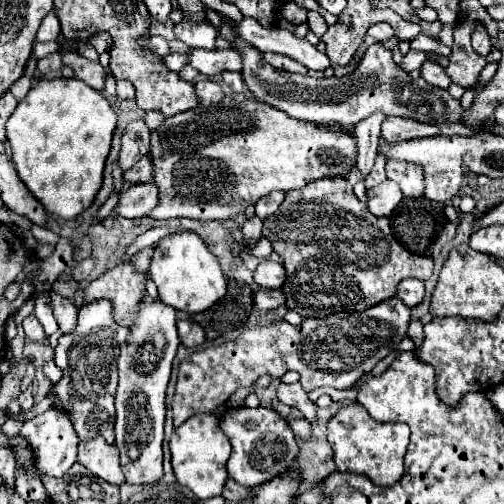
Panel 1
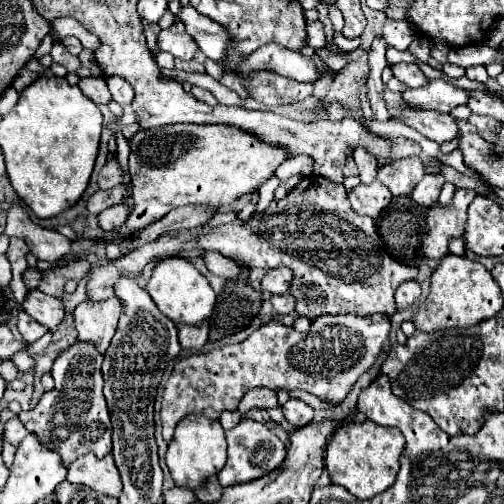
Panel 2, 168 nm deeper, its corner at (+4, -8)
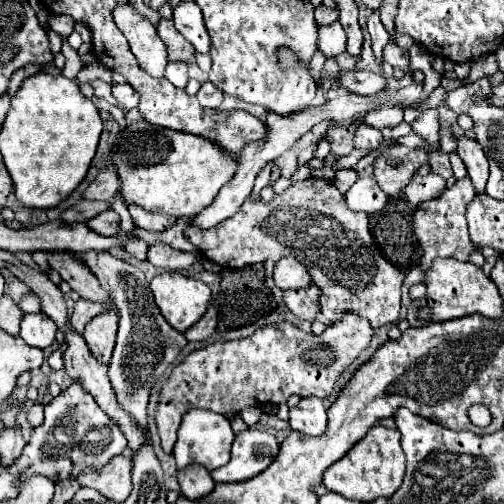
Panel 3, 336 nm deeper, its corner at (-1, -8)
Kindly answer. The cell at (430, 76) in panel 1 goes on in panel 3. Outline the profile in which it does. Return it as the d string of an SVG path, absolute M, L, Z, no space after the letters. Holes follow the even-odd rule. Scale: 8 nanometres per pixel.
M390 42L384 50L384 62L392 64L394 68L400 68L404 74L412 74L412 68L410 68L410 60L406 56L406 52L402 48L398 48L394 42Z

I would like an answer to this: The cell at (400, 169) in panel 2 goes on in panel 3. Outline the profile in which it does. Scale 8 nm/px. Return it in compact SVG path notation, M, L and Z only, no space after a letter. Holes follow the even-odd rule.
M402 144L392 146L378 156L374 164L374 178L388 196L394 196L410 184L422 164L428 164L426 150L408 148Z

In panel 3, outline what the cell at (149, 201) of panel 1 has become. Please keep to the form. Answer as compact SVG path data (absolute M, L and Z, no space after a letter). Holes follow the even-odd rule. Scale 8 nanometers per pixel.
M106 210L102 214L98 214L96 218L92 218L90 222L86 222L94 232L104 234L104 236L114 236L120 232L120 216L114 210Z

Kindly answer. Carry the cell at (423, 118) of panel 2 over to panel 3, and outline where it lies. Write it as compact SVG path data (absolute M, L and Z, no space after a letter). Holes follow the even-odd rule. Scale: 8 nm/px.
M454 136L458 142L458 150L460 150L460 158L468 168L468 176L474 184L474 188L482 188L476 192L484 192L486 180L488 180L488 160L482 152L482 146L468 136Z

